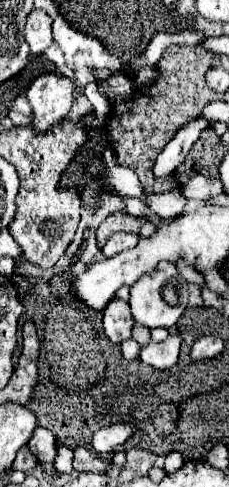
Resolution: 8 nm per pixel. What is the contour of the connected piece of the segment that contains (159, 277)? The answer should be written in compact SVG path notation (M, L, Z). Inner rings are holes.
M161 261L153 271L139 277L139 281L131 287L129 307L133 311L133 317L137 323L145 327L173 327L179 317L185 313L189 301L187 281L179 275L173 263ZM167 287L169 287L169 299L167 299Z

